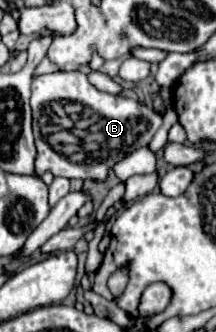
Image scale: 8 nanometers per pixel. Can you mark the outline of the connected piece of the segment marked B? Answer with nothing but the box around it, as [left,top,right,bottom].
[32,73,162,181]

